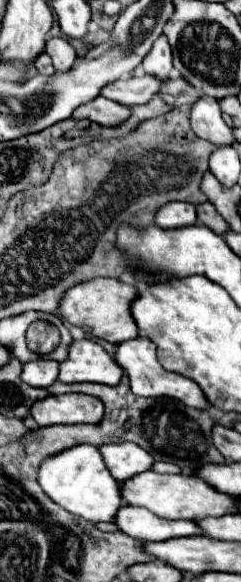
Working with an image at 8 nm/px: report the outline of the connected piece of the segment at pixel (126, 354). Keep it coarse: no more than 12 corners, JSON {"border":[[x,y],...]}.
{"border":[[145,337],[117,345],[115,361],[139,397],[207,409],[199,385],[165,371]]}

